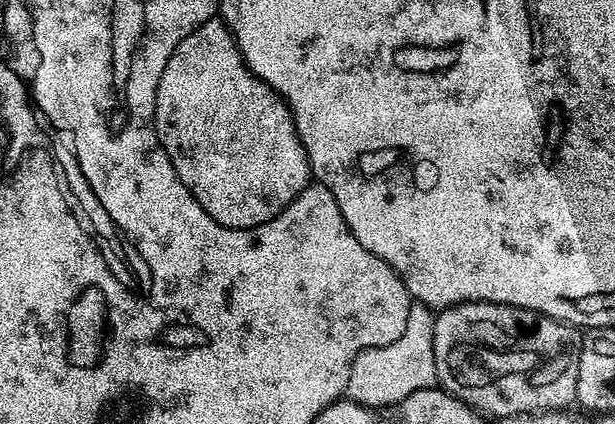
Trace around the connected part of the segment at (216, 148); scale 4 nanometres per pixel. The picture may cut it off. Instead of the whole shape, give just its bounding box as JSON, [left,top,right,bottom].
[156,20,313,229]

